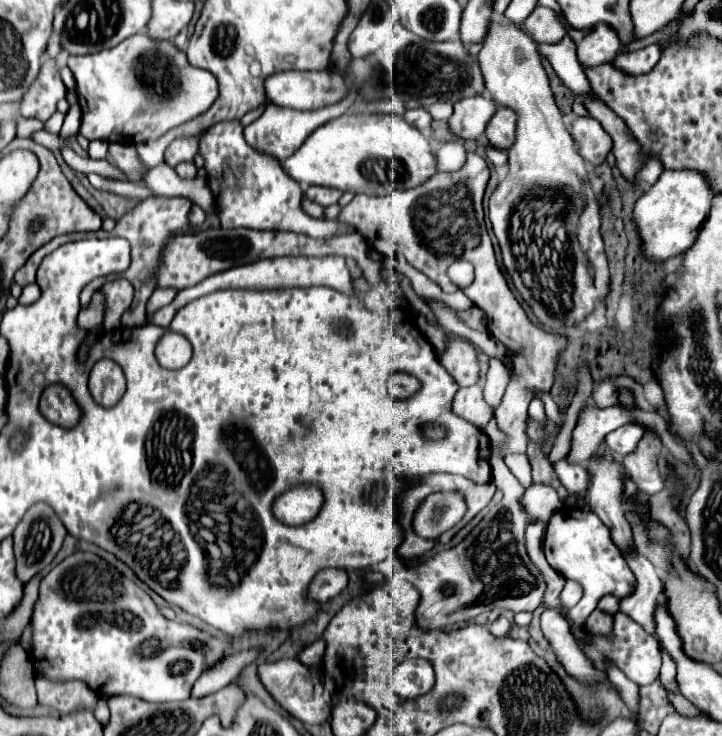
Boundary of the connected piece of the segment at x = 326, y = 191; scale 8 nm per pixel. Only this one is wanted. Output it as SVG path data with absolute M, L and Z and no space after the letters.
M310 186L310 188L306 190L306 198L312 200L312 202L316 202L316 204L320 204L320 206L324 206L324 208L336 204L340 196L342 196L342 192L340 192L340 190L334 190L334 188Z

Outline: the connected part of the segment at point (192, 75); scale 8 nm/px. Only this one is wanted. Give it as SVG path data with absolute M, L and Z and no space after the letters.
M134 34L114 48L86 56L70 56L68 68L76 78L78 104L82 108L80 134L88 140L142 144L164 136L168 130L204 114L218 98L218 80L208 70L194 68L172 40L152 40L148 34Z

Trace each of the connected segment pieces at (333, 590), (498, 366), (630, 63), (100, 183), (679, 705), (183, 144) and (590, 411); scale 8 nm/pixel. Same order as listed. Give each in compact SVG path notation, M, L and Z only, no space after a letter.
M322 570L314 576L308 588L308 598L318 604L326 604L336 598L348 584L348 576L344 570Z
M490 358L490 368L486 374L486 384L484 384L484 400L492 408L496 408L500 404L506 384L508 384L508 372L504 370L502 360Z
M652 44L652 46L646 46L642 50L636 50L630 54L618 54L614 58L614 66L632 76L646 74L656 66L656 62L660 60L660 54L662 54L660 44Z
M95 173L88 174L87 178L94 188L122 197L133 198L142 201L146 198L155 196L144 185L139 183L113 180L102 177Z
M668 692L668 700L670 700L670 704L672 704L680 714L694 716L694 714L700 712L700 710L696 710L684 696L680 696L680 692Z
M178 138L174 140L164 154L168 166L178 166L180 162L192 162L198 154L198 138Z
M586 406L580 410L578 424L572 432L572 450L568 454L568 462L588 466L588 460L592 454L600 450L604 444L604 438L608 432L616 430L618 426L624 426L632 420L624 408L596 408Z

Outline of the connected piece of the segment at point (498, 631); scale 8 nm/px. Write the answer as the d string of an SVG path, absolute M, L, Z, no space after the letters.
M500 616L500 618L496 618L492 624L490 624L490 632L494 634L494 636L506 636L508 634L508 630L510 630L510 622L508 622L508 618L504 618L504 616Z

